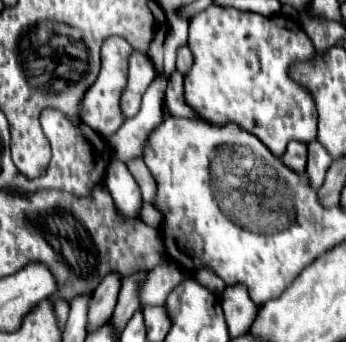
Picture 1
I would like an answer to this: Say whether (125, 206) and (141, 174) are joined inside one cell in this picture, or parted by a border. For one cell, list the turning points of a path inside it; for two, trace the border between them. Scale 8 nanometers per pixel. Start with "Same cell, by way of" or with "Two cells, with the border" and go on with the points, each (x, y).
Two cells, with the border (126, 163), (126, 166), (128, 167), (130, 174), (132, 174), (134, 180), (136, 180), (138, 186), (140, 187), (143, 203)

